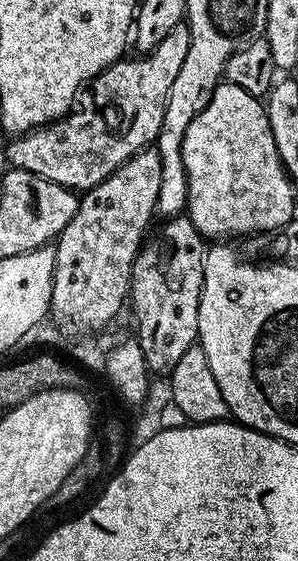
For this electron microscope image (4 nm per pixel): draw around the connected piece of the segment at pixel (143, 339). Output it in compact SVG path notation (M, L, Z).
M181 214L165 219L164 225L156 232L156 237L149 239L136 255L132 267L132 287L130 289L130 308L136 314L135 339L140 341L140 349L146 358L149 373L164 372L171 374L174 366L198 340L198 306L204 281L205 237L193 226L187 215Z

